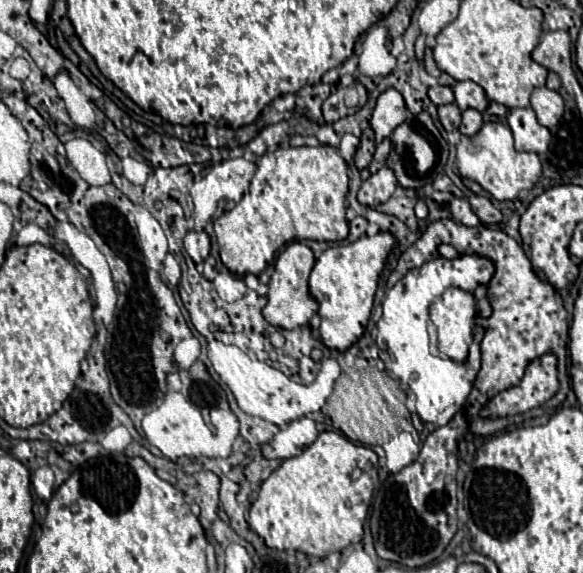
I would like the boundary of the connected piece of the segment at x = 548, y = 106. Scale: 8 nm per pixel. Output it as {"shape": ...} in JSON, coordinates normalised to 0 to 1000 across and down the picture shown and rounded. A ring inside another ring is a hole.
{"shape":[[[926,150],[926,154],[916,154],[913,157],[913,188],[923,202],[923,213],[937,223],[943,220],[954,220],[967,199],[967,175],[957,161],[937,154],[937,150]]]}

